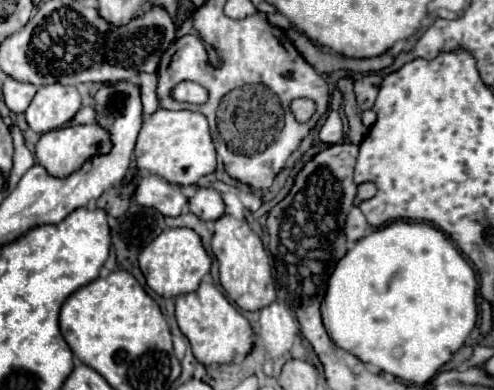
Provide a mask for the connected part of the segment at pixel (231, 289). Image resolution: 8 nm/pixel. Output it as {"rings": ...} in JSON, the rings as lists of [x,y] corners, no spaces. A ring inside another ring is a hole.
{"rings":[[[224,214],[222,218],[218,218],[210,248],[218,260],[220,284],[224,286],[226,296],[232,302],[236,302],[242,310],[260,310],[266,304],[274,302],[276,286],[272,280],[268,252],[264,250],[262,240],[258,238],[258,234],[250,228],[246,220],[238,220],[230,214]]]}

